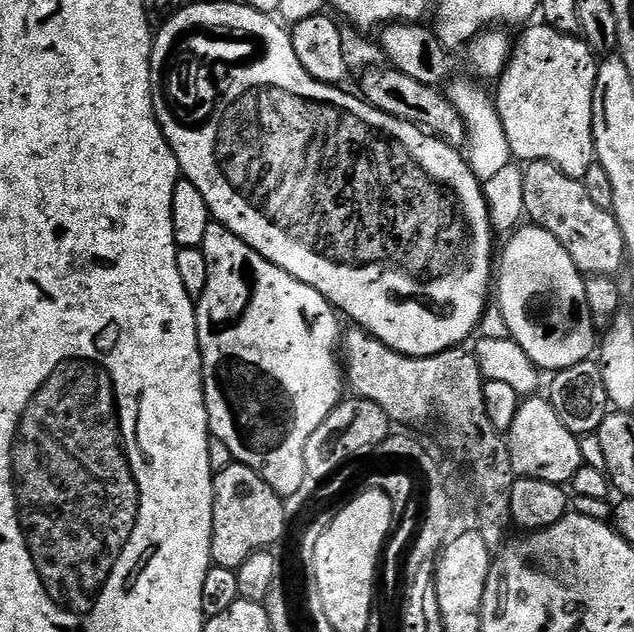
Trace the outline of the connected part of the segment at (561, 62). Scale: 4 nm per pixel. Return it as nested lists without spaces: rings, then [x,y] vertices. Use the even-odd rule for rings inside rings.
[[[544,23],[533,24],[528,26],[530,29],[521,38],[516,38],[513,51],[509,54],[509,66],[496,82],[497,114],[516,160],[521,160],[521,163],[546,161],[559,167],[559,171],[563,171],[568,177],[584,179],[595,163],[593,92],[599,61],[580,36],[560,33]]]

